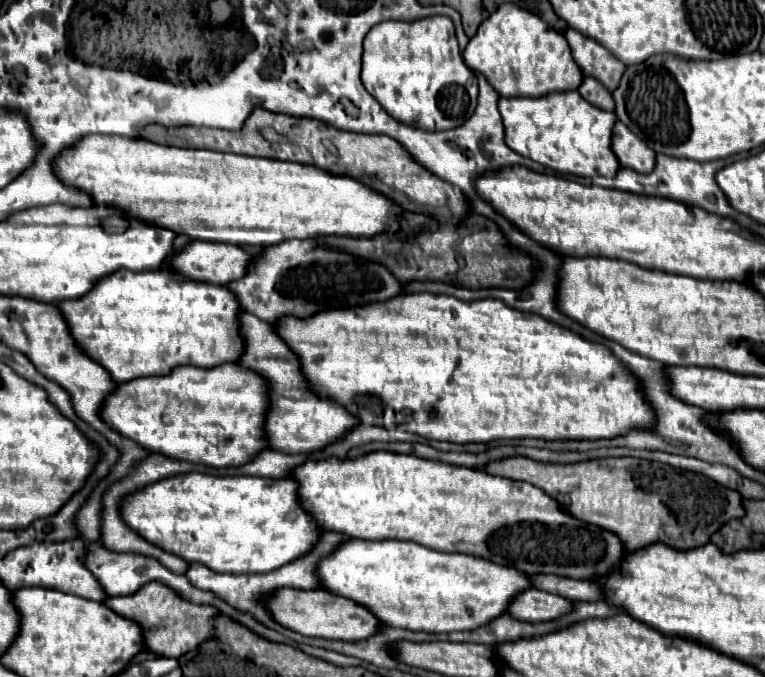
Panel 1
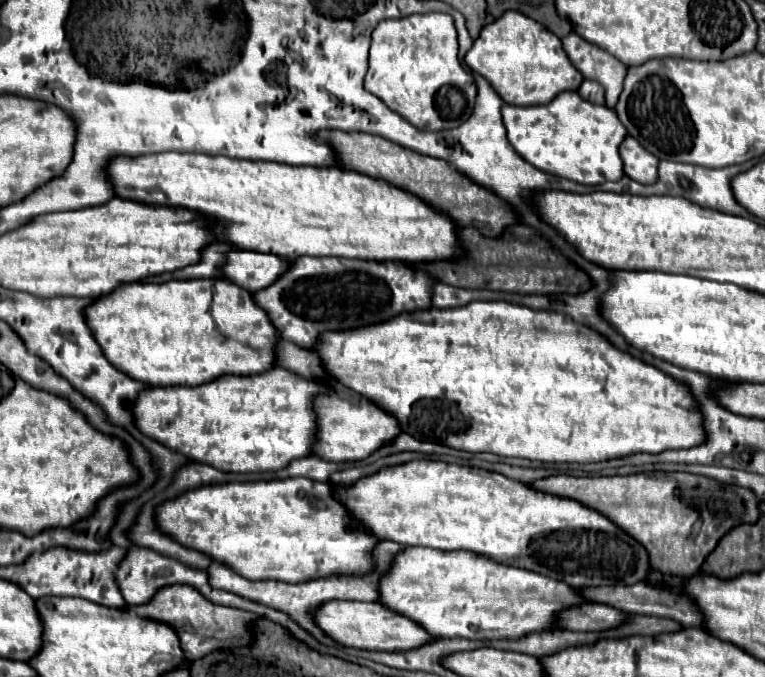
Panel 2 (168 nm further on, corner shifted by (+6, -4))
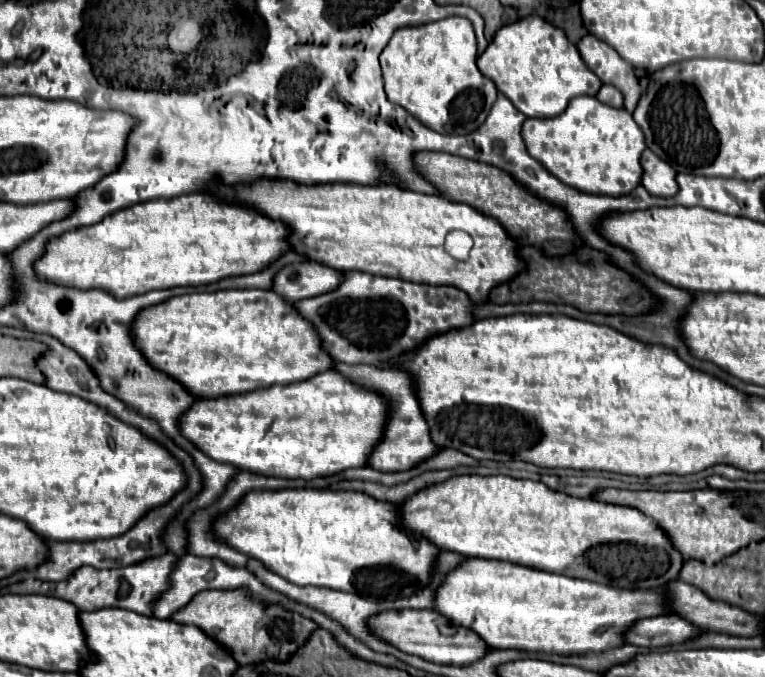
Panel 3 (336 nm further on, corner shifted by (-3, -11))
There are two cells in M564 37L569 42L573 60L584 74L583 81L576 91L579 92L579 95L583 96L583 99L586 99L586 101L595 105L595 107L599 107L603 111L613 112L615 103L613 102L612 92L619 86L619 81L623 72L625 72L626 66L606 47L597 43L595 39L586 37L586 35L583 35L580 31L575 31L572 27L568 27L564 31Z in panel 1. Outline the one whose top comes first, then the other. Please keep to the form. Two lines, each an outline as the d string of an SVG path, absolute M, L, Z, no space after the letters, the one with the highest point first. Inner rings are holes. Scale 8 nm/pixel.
M572 27L564 31L564 37L569 42L573 60L584 76L594 77L613 92L625 72L624 63L595 39L586 37Z
M584 76L581 85L579 85L576 91L579 92L579 95L583 96L583 99L595 105L595 107L603 109L603 111L613 112L615 109L612 92L608 91L607 88L594 77Z

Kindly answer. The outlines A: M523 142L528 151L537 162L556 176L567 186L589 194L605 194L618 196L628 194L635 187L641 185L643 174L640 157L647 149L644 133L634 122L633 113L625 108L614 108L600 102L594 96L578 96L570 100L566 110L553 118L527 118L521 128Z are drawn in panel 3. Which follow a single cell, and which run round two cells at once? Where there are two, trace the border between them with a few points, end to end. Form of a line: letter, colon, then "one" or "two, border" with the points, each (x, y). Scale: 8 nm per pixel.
A: one

